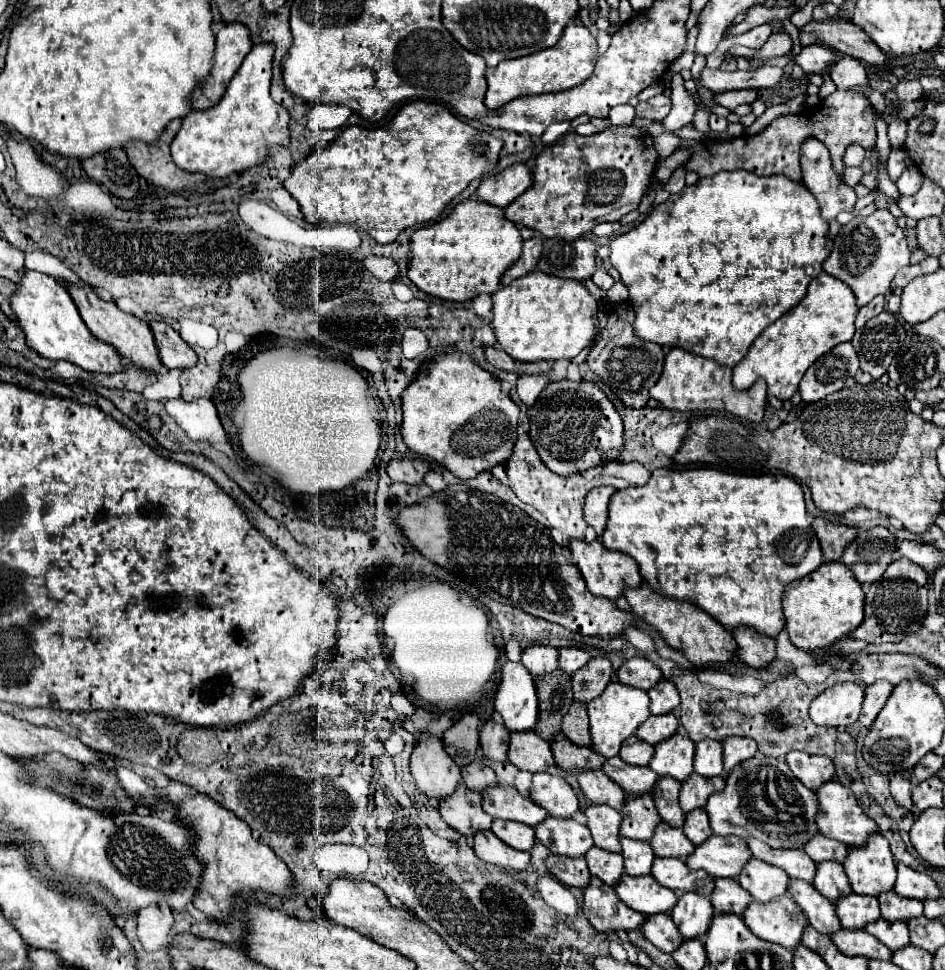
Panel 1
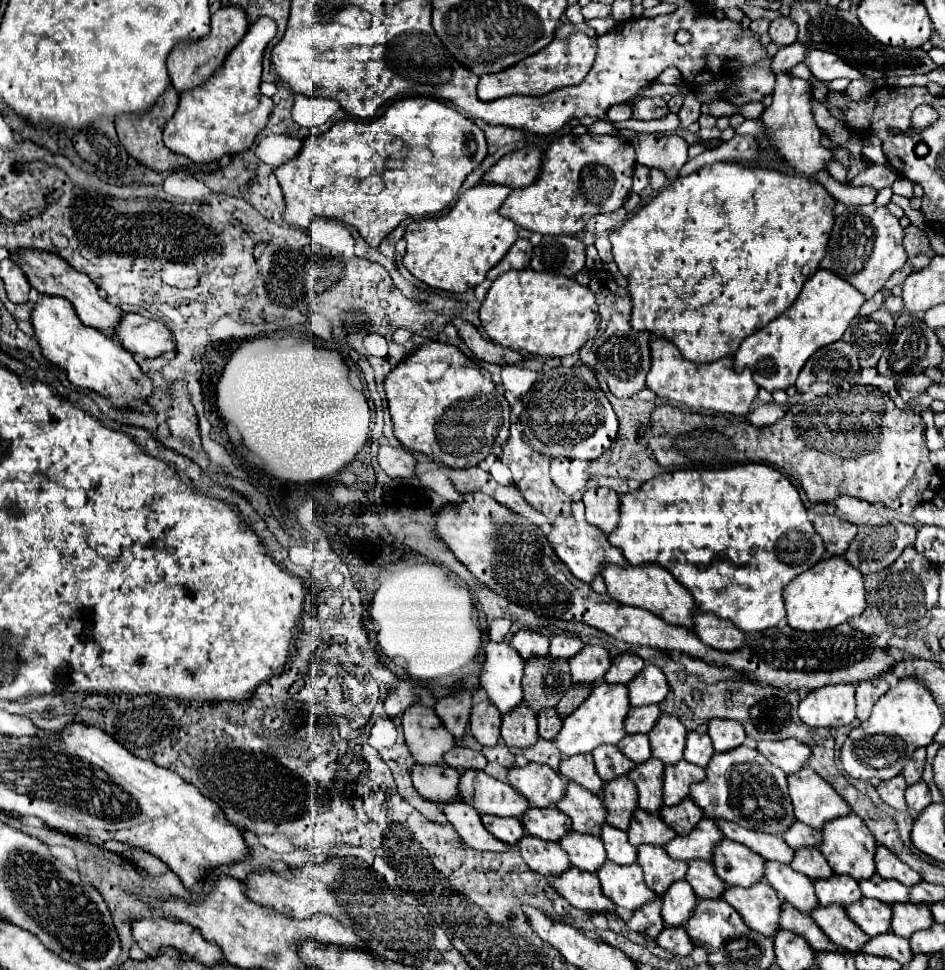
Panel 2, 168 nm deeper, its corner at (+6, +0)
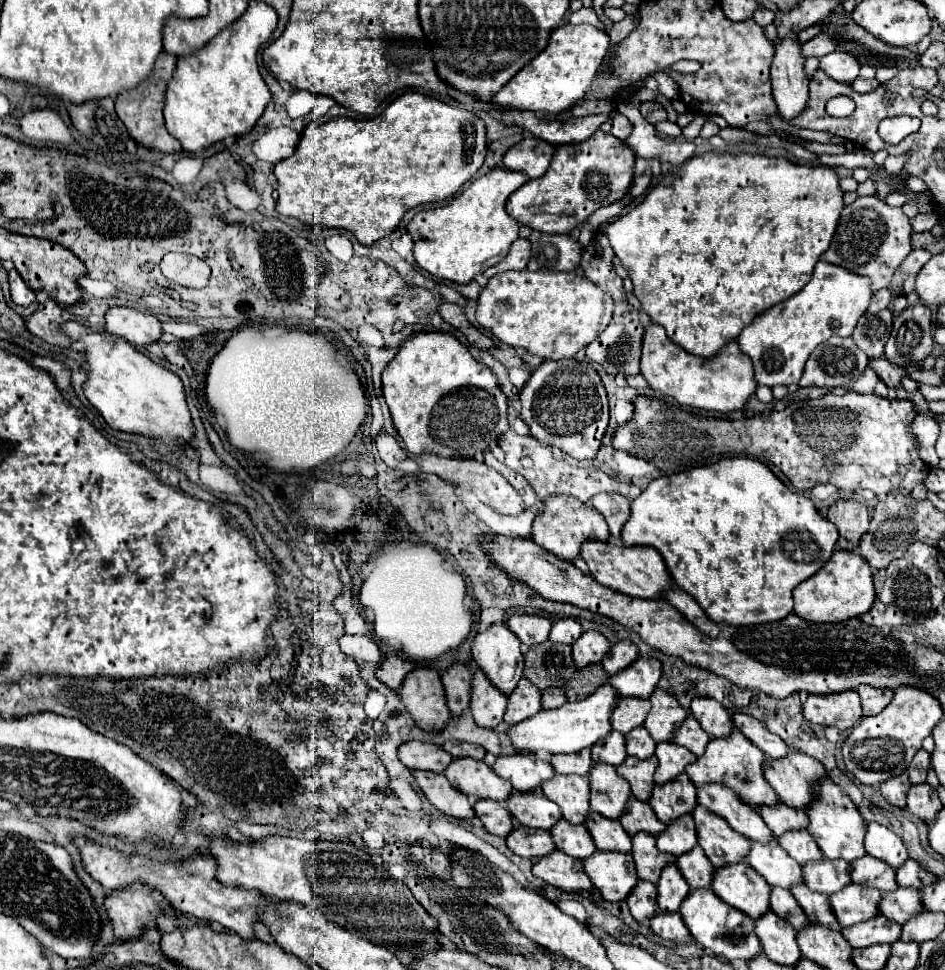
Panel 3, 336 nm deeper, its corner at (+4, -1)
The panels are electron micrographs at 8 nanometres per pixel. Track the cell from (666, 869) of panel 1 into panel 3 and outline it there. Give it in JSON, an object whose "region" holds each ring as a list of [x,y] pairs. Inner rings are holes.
{"region":[[[635,834],[631,854],[633,854],[635,866],[637,866],[637,876],[641,880],[647,880],[653,884],[659,882],[663,868],[667,864],[675,864],[675,860],[677,860],[673,854],[657,850],[655,838],[651,838],[649,834]]]}

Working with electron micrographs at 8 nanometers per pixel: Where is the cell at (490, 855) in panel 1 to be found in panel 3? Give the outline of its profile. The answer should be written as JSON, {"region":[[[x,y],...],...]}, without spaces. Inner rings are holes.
{"region":[[[415,772],[415,780],[425,794],[425,798],[445,816],[451,816],[455,820],[461,820],[469,824],[475,818],[475,810],[469,804],[465,794],[459,794],[459,790],[453,790],[453,786],[447,782],[445,774],[427,774],[427,772]]]}

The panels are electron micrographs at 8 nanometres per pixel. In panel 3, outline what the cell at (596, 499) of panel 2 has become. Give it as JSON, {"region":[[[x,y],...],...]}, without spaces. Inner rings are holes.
{"region":[[[601,492],[601,494],[593,496],[589,504],[605,516],[605,520],[609,524],[611,538],[613,538],[613,542],[617,542],[621,536],[621,528],[629,518],[629,500],[615,492],[609,492],[609,494]]]}

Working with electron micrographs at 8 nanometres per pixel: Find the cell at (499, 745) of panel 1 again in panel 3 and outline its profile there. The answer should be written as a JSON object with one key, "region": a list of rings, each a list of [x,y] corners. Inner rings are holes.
{"region":[[[477,670],[471,690],[471,714],[475,724],[479,728],[493,730],[503,720],[505,706],[507,706],[507,696],[495,690],[495,686],[491,686],[487,678],[483,678],[483,672]]]}

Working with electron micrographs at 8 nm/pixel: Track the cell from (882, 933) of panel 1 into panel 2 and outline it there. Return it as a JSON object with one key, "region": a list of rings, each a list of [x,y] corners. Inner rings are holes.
{"region":[[[863,897],[853,905],[845,905],[845,911],[869,937],[877,937],[891,929],[891,905],[885,905],[883,901],[869,901]]]}

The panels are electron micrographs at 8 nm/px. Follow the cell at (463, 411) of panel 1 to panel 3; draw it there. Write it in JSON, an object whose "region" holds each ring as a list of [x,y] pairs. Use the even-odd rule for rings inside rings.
{"region":[[[419,332],[405,340],[383,370],[383,396],[407,452],[415,456],[437,454],[445,458],[473,458],[477,452],[485,452],[493,440],[509,430],[507,398],[501,392],[495,374],[477,362],[467,346],[463,346],[453,334]]]}

